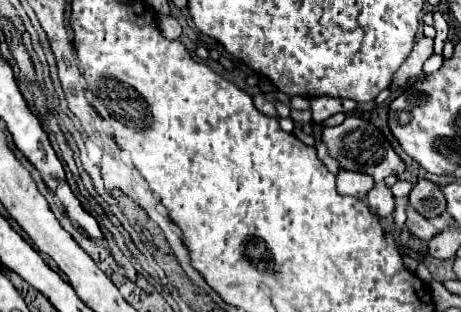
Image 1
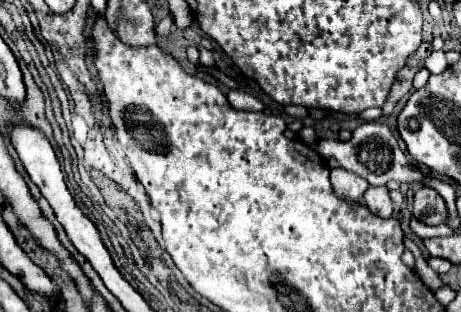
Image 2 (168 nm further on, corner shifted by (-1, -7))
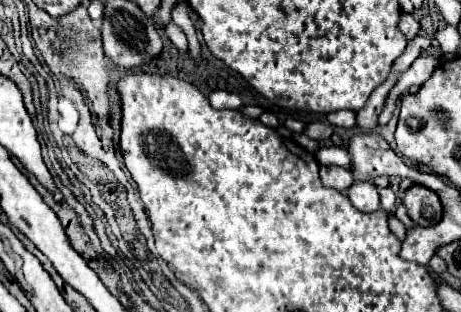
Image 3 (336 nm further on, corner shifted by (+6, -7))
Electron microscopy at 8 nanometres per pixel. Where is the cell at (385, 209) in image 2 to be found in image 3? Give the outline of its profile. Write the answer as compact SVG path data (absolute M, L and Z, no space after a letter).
M355 181L347 189L347 197L351 199L353 207L357 207L359 211L371 213L379 209L379 191L373 185L373 181Z

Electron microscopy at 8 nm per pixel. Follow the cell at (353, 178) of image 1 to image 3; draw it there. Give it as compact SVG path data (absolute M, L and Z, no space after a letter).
M319 165L319 175L325 187L333 187L337 191L347 191L347 187L355 181L353 173L339 165Z

